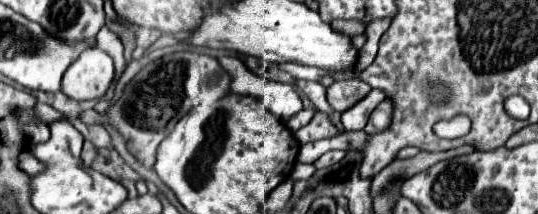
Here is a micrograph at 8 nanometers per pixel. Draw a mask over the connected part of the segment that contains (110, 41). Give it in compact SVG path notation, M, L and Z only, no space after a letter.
M104 26L100 32L98 32L98 46L102 46L104 52L110 52L114 64L116 64L116 78L120 76L120 72L124 70L124 46L120 42L120 38L108 28Z

